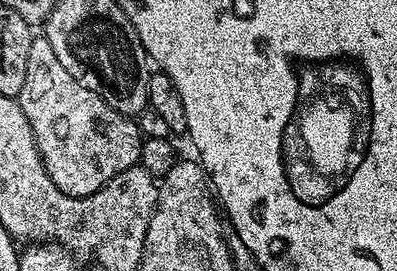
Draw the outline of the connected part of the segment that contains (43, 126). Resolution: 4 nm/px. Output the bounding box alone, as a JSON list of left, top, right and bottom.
[17,36,144,198]

